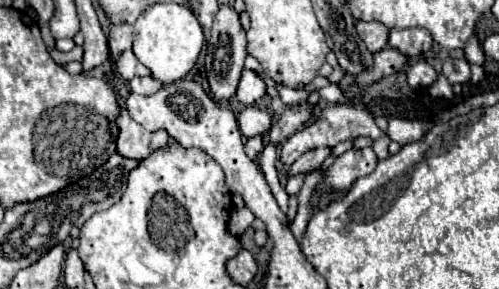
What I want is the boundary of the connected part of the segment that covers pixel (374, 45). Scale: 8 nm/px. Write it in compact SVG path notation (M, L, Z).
M360 20L360 22L356 22L356 30L358 30L358 36L366 42L370 52L378 52L388 46L388 32L390 30L382 22Z

